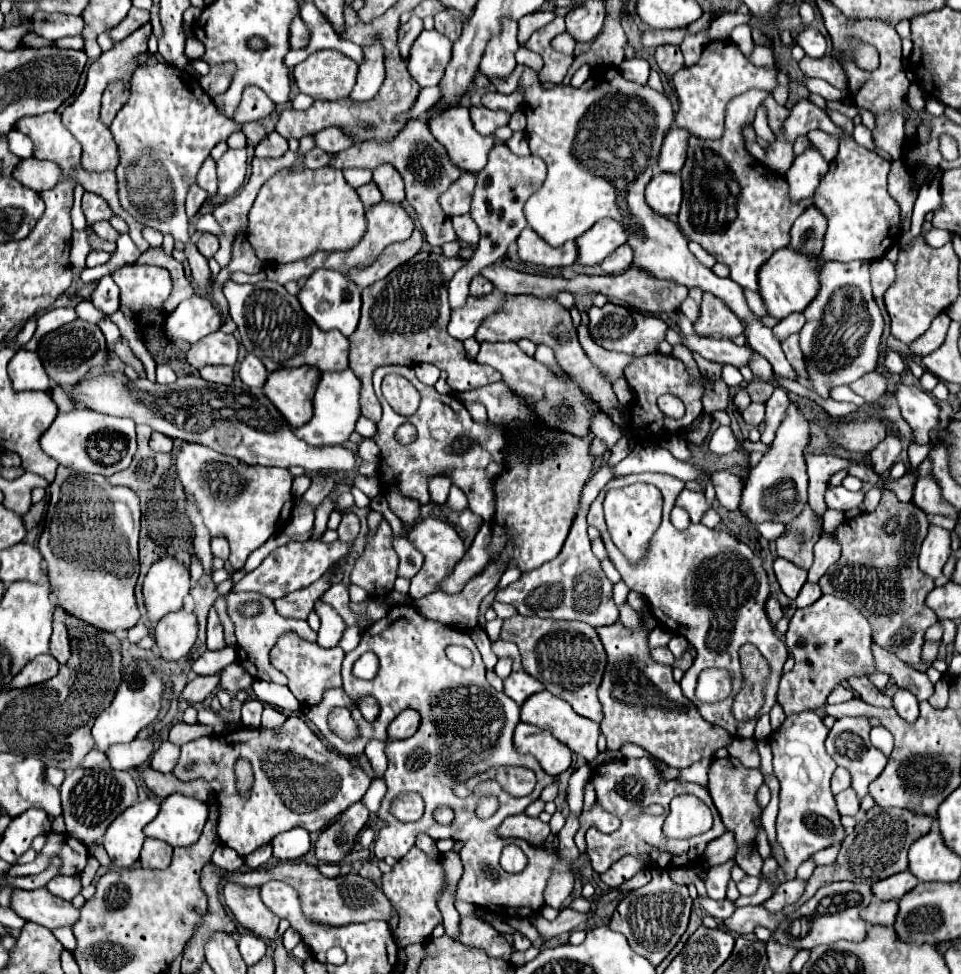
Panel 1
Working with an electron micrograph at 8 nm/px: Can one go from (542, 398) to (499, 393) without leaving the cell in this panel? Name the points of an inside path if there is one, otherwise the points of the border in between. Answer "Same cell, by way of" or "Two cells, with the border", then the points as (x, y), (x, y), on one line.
Two cells, with the border (502, 380), (513, 389), (515, 395), (522, 396), (523, 399), (531, 401), (535, 419), (542, 423), (543, 427), (559, 429), (559, 431), (581, 437)

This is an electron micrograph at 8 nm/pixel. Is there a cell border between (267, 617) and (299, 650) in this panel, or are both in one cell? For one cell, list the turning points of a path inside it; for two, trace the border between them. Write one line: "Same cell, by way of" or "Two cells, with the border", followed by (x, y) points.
Two cells, with the border (271, 661), (271, 651), (284, 634), (294, 633), (305, 641), (316, 642)

